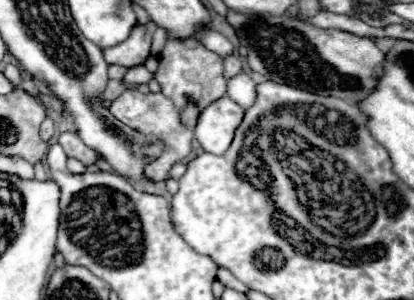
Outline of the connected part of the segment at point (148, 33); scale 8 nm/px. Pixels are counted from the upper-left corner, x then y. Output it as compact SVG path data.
M150 22L148 26L136 26L128 40L124 40L120 46L104 50L104 58L108 64L120 64L124 68L136 68L142 66L150 58L150 44L152 34L156 30L156 24Z

